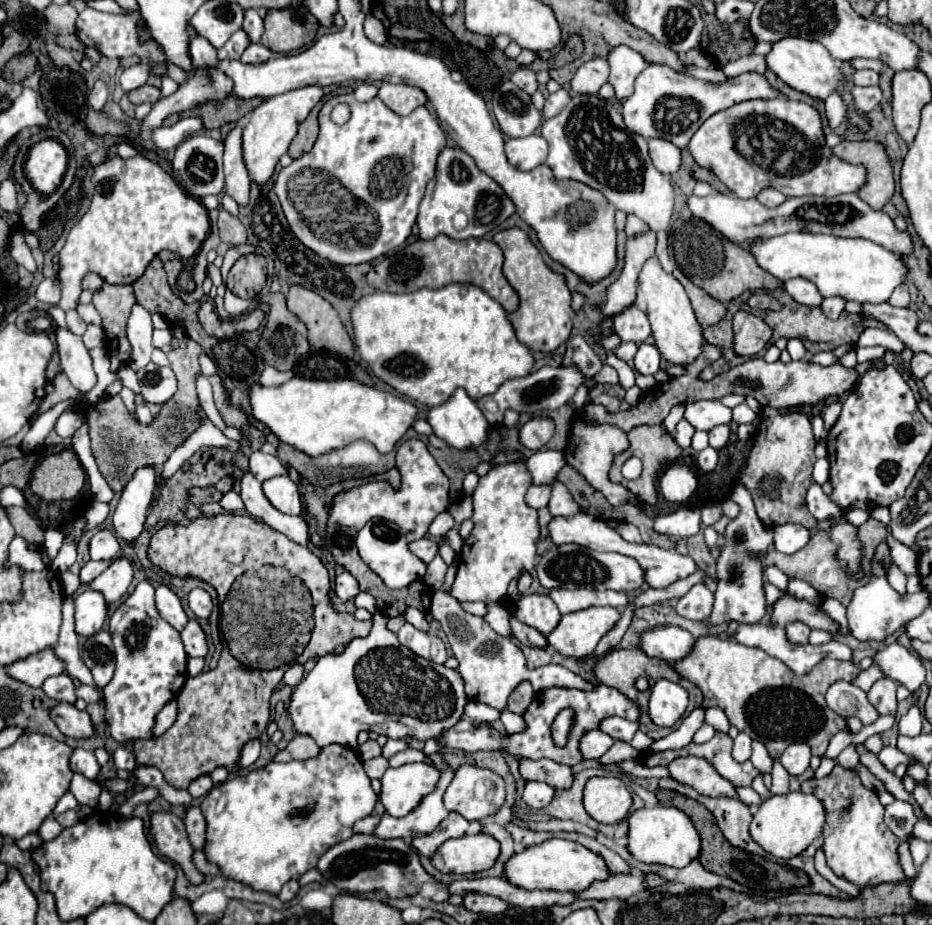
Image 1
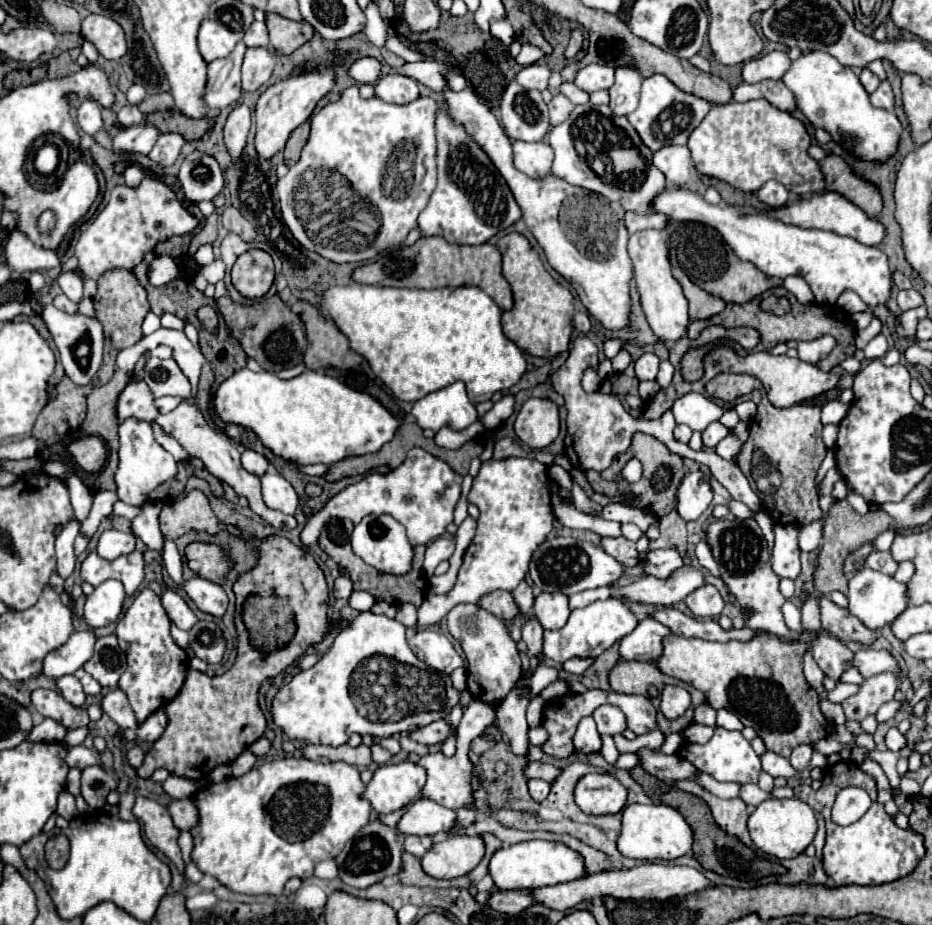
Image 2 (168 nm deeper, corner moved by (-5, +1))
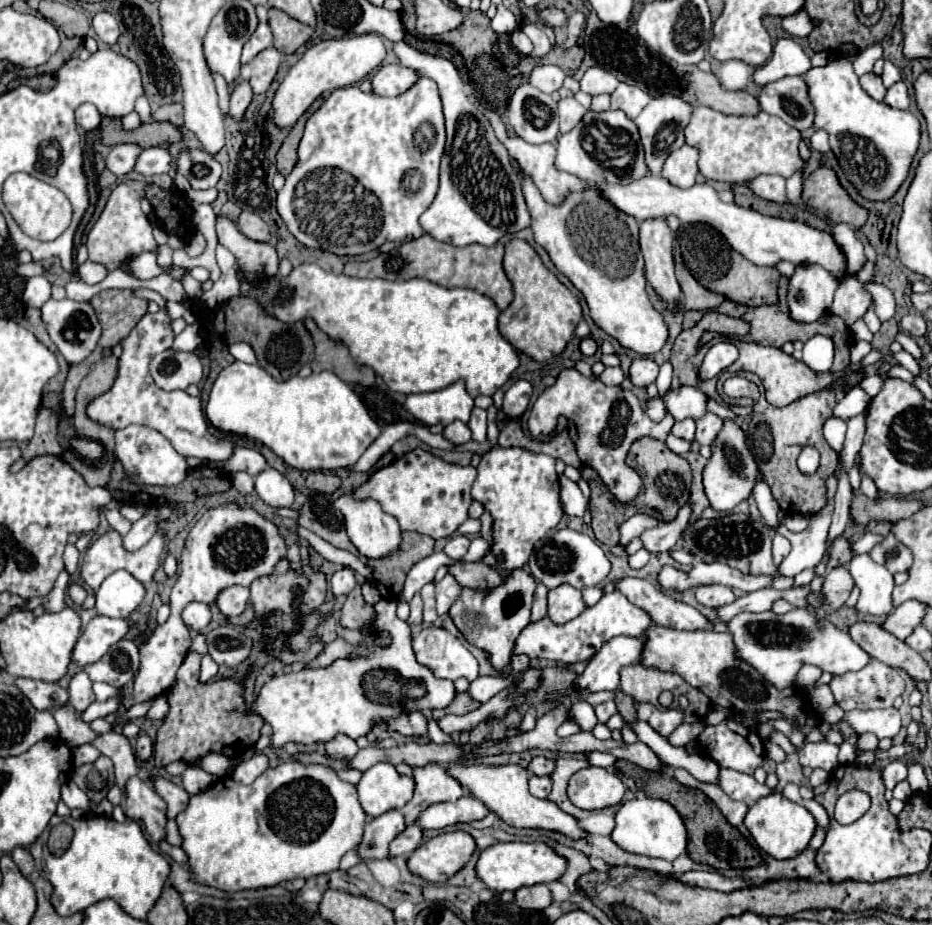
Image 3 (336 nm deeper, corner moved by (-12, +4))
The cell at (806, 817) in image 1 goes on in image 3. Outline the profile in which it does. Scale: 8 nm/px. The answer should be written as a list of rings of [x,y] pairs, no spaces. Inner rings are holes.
[[[781,793],[761,797],[761,801],[757,801],[745,815],[745,827],[749,829],[757,847],[775,859],[797,857],[813,837],[815,825],[815,817],[805,807],[785,799]]]

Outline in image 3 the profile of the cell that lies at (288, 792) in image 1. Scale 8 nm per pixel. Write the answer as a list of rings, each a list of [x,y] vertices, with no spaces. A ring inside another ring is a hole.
[[[287,761],[275,769],[267,769],[251,785],[241,785],[231,777],[219,777],[209,791],[191,795],[187,809],[177,815],[179,835],[183,839],[181,849],[189,857],[193,881],[221,891],[273,887],[297,877],[309,879],[331,873],[339,869],[341,857],[361,843],[365,821],[367,815],[357,801],[355,785],[341,781],[331,767],[303,765],[297,761]]]

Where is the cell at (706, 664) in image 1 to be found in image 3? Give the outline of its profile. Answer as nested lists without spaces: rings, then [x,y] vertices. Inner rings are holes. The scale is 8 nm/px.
[[[651,625],[643,635],[645,645],[641,663],[645,667],[681,675],[689,685],[705,691],[713,705],[719,705],[729,713],[753,713],[757,709],[771,709],[781,711],[783,717],[793,723],[803,723],[809,717],[809,713],[805,713],[803,697],[795,687],[787,687],[785,691],[781,691],[771,683],[765,683],[765,679],[761,679],[761,675],[753,667],[733,655],[733,639],[729,639],[729,633],[677,631],[661,625]]]

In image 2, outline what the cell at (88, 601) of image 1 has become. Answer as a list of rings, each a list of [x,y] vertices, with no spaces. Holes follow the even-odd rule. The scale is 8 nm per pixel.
[[[106,580],[86,598],[84,622],[90,628],[104,628],[118,620],[124,604],[124,588],[118,580]]]

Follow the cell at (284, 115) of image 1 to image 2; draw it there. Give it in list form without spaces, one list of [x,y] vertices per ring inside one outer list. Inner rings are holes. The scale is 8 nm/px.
[[[324,68],[320,72],[308,72],[300,76],[288,76],[286,80],[270,86],[256,104],[256,152],[260,158],[270,160],[274,154],[282,152],[290,134],[310,118],[316,104],[332,90],[334,72],[332,68]]]

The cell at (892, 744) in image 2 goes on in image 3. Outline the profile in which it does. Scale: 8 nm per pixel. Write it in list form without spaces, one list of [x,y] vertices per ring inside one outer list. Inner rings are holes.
[[[889,707],[889,709],[853,709],[853,711],[845,711],[843,721],[857,733],[873,733],[879,739],[883,737],[895,737],[901,729],[901,715],[897,709]]]

